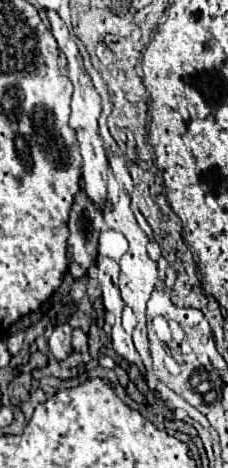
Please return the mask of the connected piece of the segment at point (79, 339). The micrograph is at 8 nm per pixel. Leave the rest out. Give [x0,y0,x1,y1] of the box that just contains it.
[72,329,88,353]

